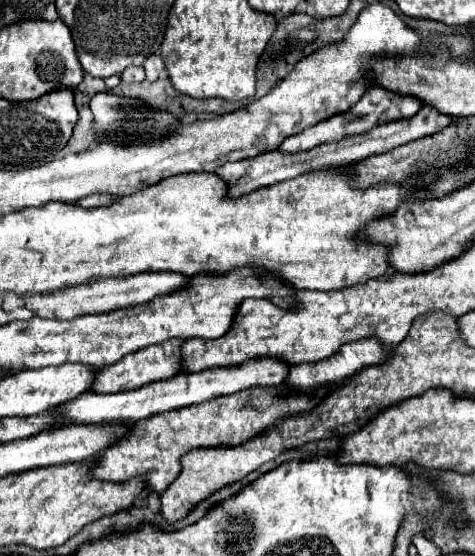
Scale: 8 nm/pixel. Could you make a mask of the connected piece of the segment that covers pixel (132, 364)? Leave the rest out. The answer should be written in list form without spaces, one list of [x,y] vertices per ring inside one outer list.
[[[164,342],[160,346],[148,346],[148,350],[138,350],[136,354],[128,354],[116,366],[106,366],[94,374],[92,392],[96,394],[116,394],[126,390],[136,390],[140,386],[172,378],[180,370],[180,344],[182,342]]]

